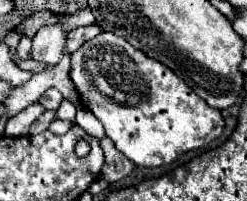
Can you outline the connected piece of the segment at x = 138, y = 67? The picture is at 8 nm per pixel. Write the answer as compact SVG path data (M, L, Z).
M102 31L72 53L70 77L80 91L82 103L104 123L106 135L114 141L116 149L138 167L170 165L180 155L216 141L224 131L224 119L218 109L212 109L206 101L202 101L188 85L184 85L178 75L172 73L172 69L160 65L156 59L146 57L142 51L114 33Z

